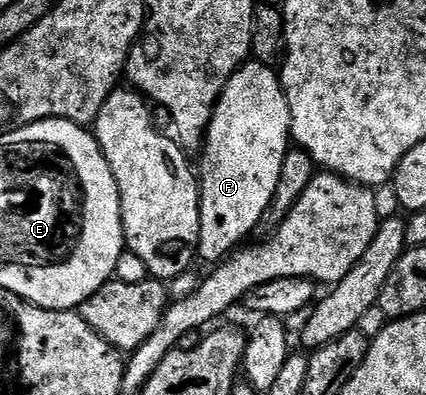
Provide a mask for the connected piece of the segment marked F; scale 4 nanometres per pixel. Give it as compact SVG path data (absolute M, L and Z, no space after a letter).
M249 60L244 63L240 69L235 70L226 84L226 88L221 92L220 99L216 101L216 107L212 113L212 119L208 125L208 132L204 135L204 144L202 153L199 155L200 166L198 162L198 181L200 183L200 248L198 251L201 259L219 264L237 249L245 241L244 238L251 230L255 231L260 224L260 217L266 212L270 200L274 196L274 188L278 188L278 176L282 172L282 160L290 148L290 135L292 132L292 117L290 116L290 104L284 95L284 86L280 83L279 73L271 65L255 60Z

